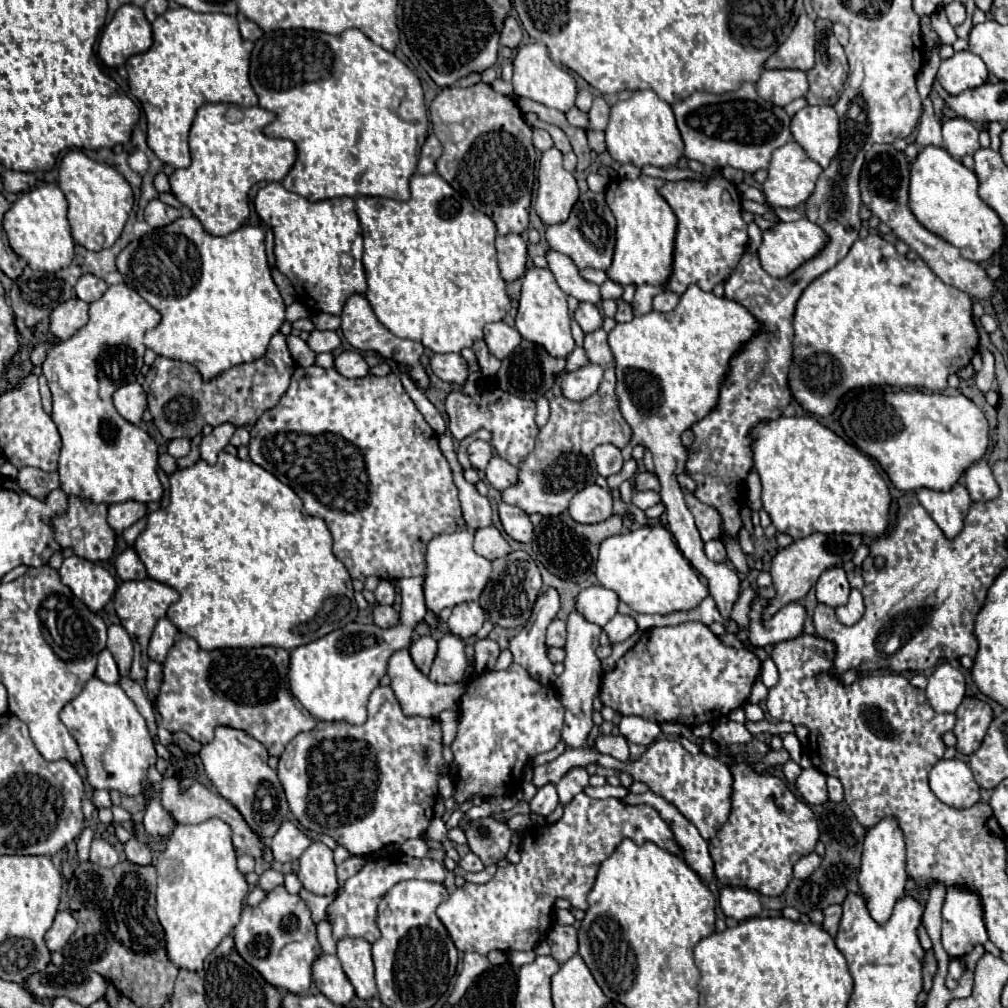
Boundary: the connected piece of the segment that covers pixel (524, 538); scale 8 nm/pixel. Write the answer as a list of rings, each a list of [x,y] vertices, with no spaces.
[[[499,503],[499,517],[503,523],[503,529],[509,537],[521,543],[529,543],[533,539],[533,525],[529,521],[529,515],[521,511],[519,507],[511,507],[507,503]]]

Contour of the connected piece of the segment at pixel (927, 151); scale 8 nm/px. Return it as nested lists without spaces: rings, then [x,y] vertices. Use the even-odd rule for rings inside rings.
[[[927,145],[911,165],[909,209],[917,221],[957,247],[965,259],[987,261],[1003,243],[1003,225],[999,215],[977,195],[977,177],[961,161],[953,159],[943,147]]]

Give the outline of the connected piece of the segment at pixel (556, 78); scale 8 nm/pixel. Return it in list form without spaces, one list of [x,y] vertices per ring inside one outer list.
[[[531,43],[519,49],[519,53],[513,59],[513,91],[519,97],[533,99],[545,107],[553,107],[559,111],[569,111],[575,105],[577,87],[571,73],[567,73],[563,67],[555,65],[543,45]]]

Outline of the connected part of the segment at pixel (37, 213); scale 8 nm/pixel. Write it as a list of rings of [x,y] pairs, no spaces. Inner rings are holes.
[[[41,185],[23,193],[5,213],[3,227],[9,237],[11,249],[25,259],[31,269],[59,271],[73,261],[75,243],[67,221],[67,201],[57,185]]]

